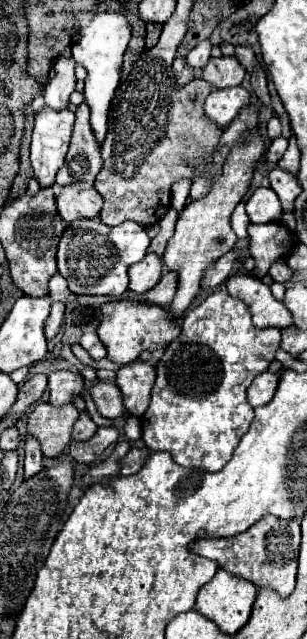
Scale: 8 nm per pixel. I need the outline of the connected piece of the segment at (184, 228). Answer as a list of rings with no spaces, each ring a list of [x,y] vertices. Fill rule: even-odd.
[[[254,107],[244,109],[240,113],[240,117],[224,129],[220,143],[226,145],[230,143],[234,149],[230,151],[230,157],[224,163],[224,171],[222,175],[212,183],[212,189],[206,197],[198,199],[198,201],[190,201],[182,211],[180,211],[180,219],[176,223],[176,233],[174,237],[168,241],[166,251],[164,251],[164,265],[174,271],[178,275],[178,289],[176,289],[176,297],[174,301],[168,305],[168,317],[170,319],[178,319],[186,313],[186,309],[190,307],[190,303],[194,301],[194,297],[200,293],[200,281],[202,281],[202,273],[214,263],[218,261],[218,257],[222,257],[224,253],[228,253],[234,243],[238,241],[234,231],[230,229],[230,215],[236,209],[236,205],[242,201],[244,193],[248,191],[250,179],[252,179],[252,171],[254,165],[260,161],[262,151],[264,151],[264,143],[262,137],[256,133],[256,111]],[[254,129],[250,141],[246,145],[238,145],[240,137],[244,131]]]

